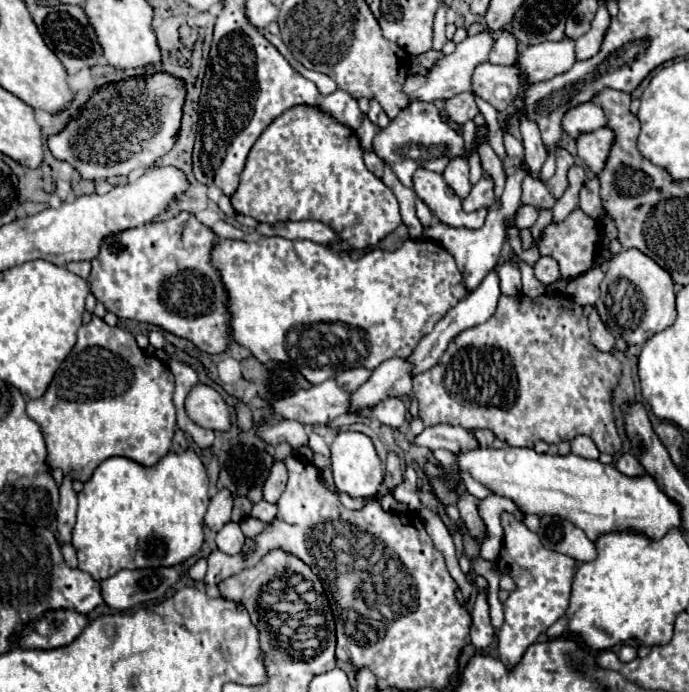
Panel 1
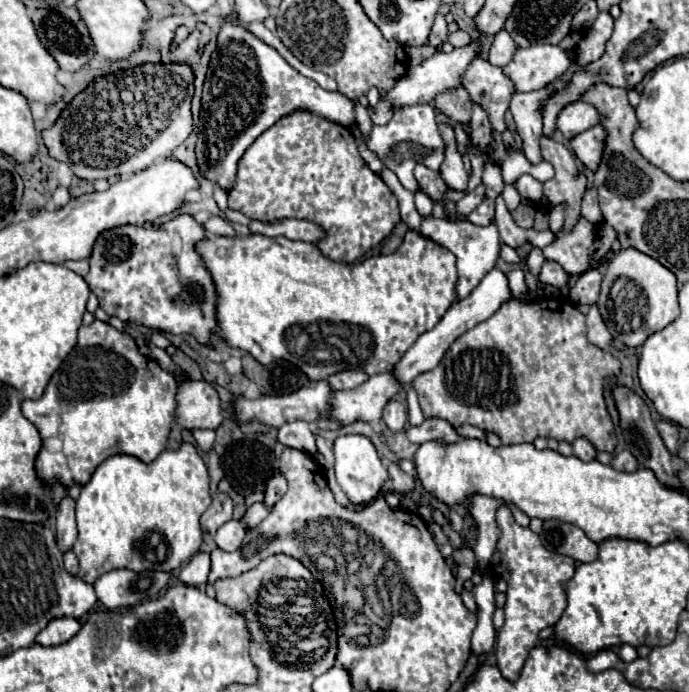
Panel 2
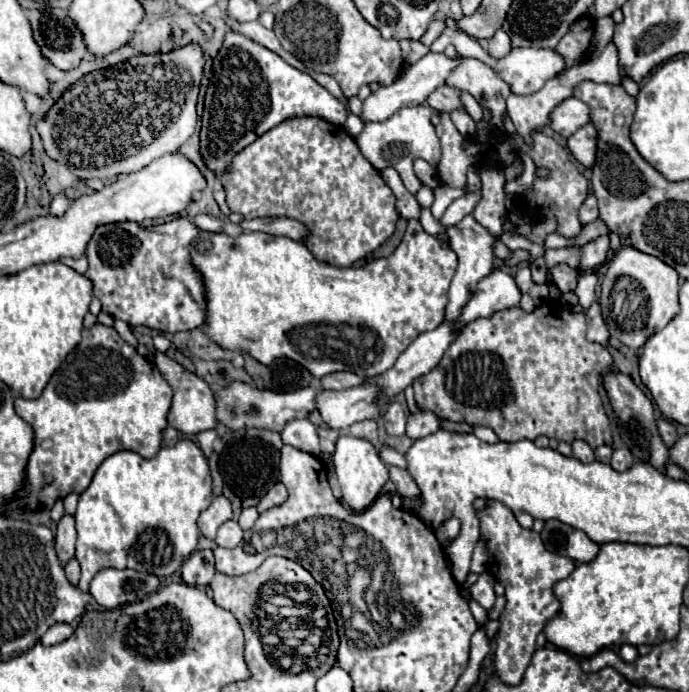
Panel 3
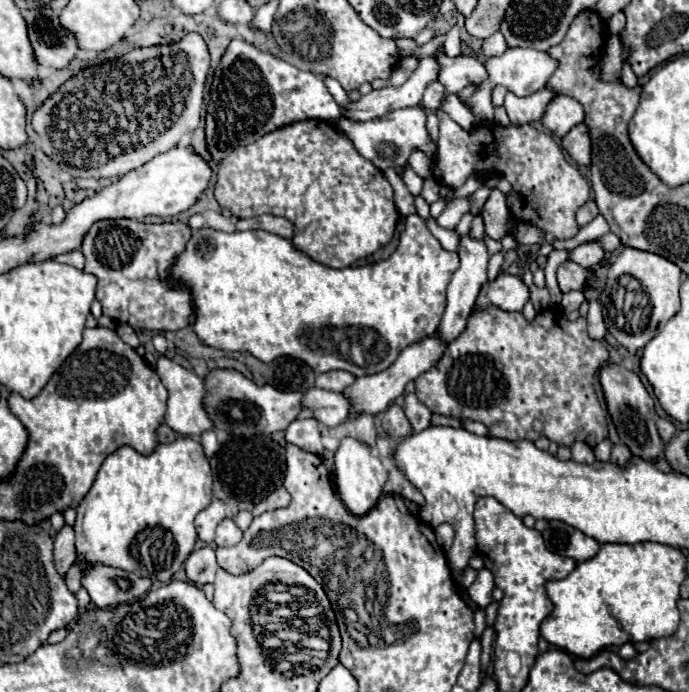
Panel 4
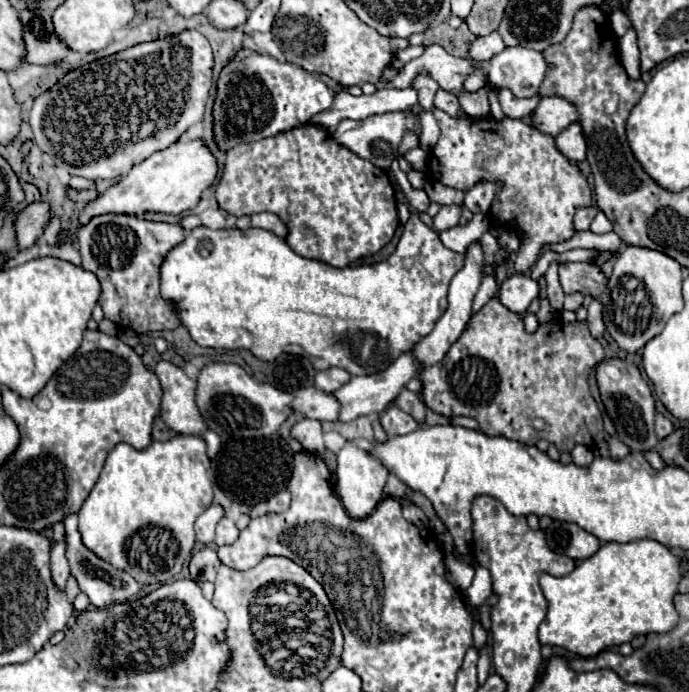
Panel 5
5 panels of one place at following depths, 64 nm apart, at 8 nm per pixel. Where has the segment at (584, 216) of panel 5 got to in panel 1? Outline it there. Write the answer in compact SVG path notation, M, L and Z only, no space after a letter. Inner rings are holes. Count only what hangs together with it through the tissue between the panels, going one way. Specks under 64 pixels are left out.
M598 178L590 180L584 184L584 188L580 190L580 210L584 214L588 214L590 218L594 220L602 220L600 216L604 216L604 208L602 208L602 202L600 202L600 184L598 184Z

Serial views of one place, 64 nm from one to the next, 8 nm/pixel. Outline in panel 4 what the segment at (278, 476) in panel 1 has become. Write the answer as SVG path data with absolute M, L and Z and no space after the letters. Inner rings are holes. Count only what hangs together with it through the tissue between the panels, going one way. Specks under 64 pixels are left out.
M278 488L274 490L266 500L262 500L260 504L254 506L252 514L254 516L260 516L262 512L268 512L268 510L278 510L278 508L284 508L290 504L290 494L284 490L284 488Z

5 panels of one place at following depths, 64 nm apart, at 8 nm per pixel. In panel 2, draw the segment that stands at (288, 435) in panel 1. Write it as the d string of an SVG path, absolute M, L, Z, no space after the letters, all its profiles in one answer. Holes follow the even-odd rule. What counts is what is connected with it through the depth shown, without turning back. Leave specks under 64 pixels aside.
M296 420L296 422L288 422L278 430L278 442L282 442L284 446L292 446L292 448L300 448L302 452L316 456L316 436L310 428L308 422L304 420Z

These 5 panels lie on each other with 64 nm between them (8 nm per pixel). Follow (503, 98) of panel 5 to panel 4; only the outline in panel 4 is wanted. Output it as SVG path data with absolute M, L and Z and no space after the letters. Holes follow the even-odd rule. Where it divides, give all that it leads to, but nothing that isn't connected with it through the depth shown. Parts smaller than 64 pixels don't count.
M544 88L542 92L536 92L532 96L526 96L526 98L520 98L520 96L514 96L512 92L506 94L504 98L504 108L508 112L508 118L510 122L514 124L530 124L530 122L538 122L544 114L544 108L546 104L554 98L556 94L548 88Z

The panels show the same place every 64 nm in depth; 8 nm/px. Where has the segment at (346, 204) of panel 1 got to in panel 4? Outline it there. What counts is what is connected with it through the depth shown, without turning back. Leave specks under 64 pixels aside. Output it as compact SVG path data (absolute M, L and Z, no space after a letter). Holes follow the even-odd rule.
M324 120L296 122L274 130L248 146L234 148L220 162L216 200L222 208L230 210L238 218L274 214L290 220L294 224L294 248L330 268L346 268L388 244L400 218L394 204L392 186L388 184L384 172L370 160L362 158L352 142L346 140L334 124Z

